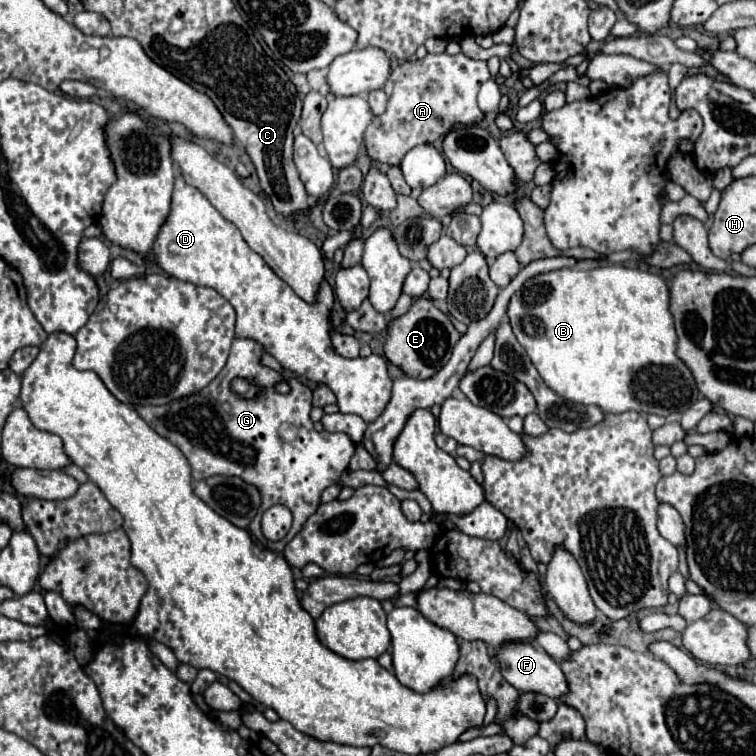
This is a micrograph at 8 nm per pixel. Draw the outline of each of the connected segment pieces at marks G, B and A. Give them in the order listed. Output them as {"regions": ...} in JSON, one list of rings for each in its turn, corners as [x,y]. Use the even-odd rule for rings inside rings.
{"regions":[[[[234,339],[232,349],[230,349],[230,357],[226,367],[222,369],[222,373],[202,391],[192,393],[188,397],[182,397],[174,403],[162,405],[162,407],[154,407],[154,405],[134,405],[134,409],[138,411],[138,415],[162,437],[166,437],[170,443],[174,443],[184,457],[188,459],[190,467],[192,467],[192,477],[194,479],[208,479],[212,475],[236,475],[240,479],[244,479],[246,483],[254,485],[260,495],[262,495],[262,507],[258,509],[258,515],[254,517],[254,521],[250,523],[248,531],[270,551],[282,551],[286,547],[286,543],[290,543],[290,539],[294,535],[298,535],[306,523],[306,519],[310,515],[316,513],[318,505],[320,505],[320,495],[326,487],[334,485],[340,481],[340,475],[348,469],[350,457],[354,455],[354,443],[346,433],[318,433],[310,421],[310,409],[312,409],[312,391],[300,383],[296,377],[284,377],[282,373],[262,367],[260,365],[260,355],[264,353],[264,349],[250,339]],[[236,379],[248,379],[252,385],[260,387],[262,393],[256,393],[252,399],[240,397],[232,391],[230,383]],[[286,381],[290,385],[288,393],[278,393],[276,385]],[[282,423],[292,423],[298,429],[298,437],[292,443],[286,443],[280,439],[278,435],[278,425]],[[272,505],[286,505],[292,515],[294,515],[294,525],[290,529],[290,533],[282,539],[282,541],[268,541],[262,531],[260,531],[260,517],[266,509],[270,509]]],[[[620,265],[588,271],[564,267],[528,279],[522,289],[512,295],[508,317],[518,343],[526,349],[544,383],[558,395],[574,403],[598,405],[604,413],[638,411],[668,417],[686,411],[686,407],[698,401],[694,377],[676,355],[678,337],[668,307],[668,285],[650,271]]],[[[428,53],[424,59],[402,63],[392,71],[388,83],[384,85],[384,91],[388,95],[386,111],[374,117],[364,133],[368,157],[378,163],[398,165],[406,151],[410,151],[412,147],[436,141],[438,137],[446,135],[446,131],[450,131],[454,125],[478,123],[484,113],[476,103],[476,95],[482,81],[488,79],[490,73],[486,61],[474,61],[462,53]],[[434,79],[440,85],[436,93],[426,89],[426,85]]]]}

